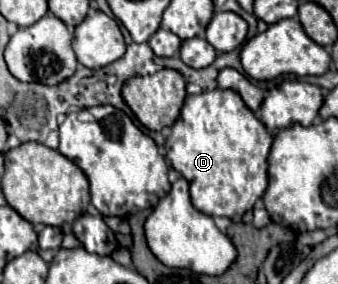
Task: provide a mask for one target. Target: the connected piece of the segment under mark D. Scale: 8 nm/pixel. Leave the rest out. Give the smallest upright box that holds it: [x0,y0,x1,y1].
[165,89,271,217]

